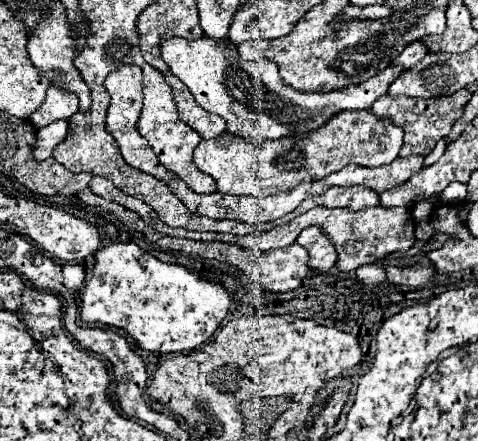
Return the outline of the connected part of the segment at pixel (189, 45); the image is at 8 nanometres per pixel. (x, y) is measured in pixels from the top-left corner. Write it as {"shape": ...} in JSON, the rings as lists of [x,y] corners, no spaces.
{"shape":[[[170,36],[170,38],[162,40],[160,48],[162,48],[162,52],[160,52],[162,60],[188,86],[188,90],[192,92],[196,102],[204,110],[222,116],[226,120],[226,124],[228,124],[226,132],[244,136],[246,140],[252,140],[252,138],[274,138],[276,140],[276,138],[282,138],[282,136],[294,136],[296,138],[296,136],[304,136],[312,128],[318,128],[320,124],[324,124],[324,120],[328,120],[328,116],[334,116],[336,112],[342,112],[342,110],[368,110],[376,98],[386,94],[388,86],[404,70],[398,64],[390,64],[386,70],[382,70],[374,78],[366,80],[364,84],[340,88],[336,92],[316,94],[316,92],[296,92],[294,88],[288,88],[280,80],[276,64],[270,62],[268,58],[260,58],[258,62],[242,62],[240,56],[238,56],[236,46],[228,38],[214,40],[214,38],[202,36],[202,38],[196,38],[196,40],[188,40],[188,38],[180,38],[180,36]]]}

